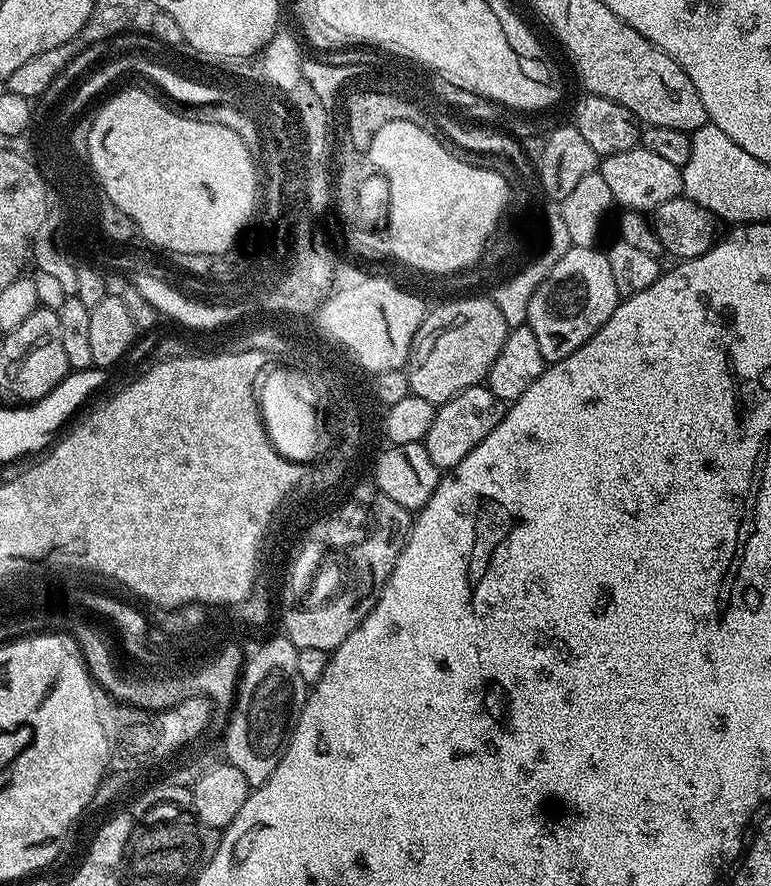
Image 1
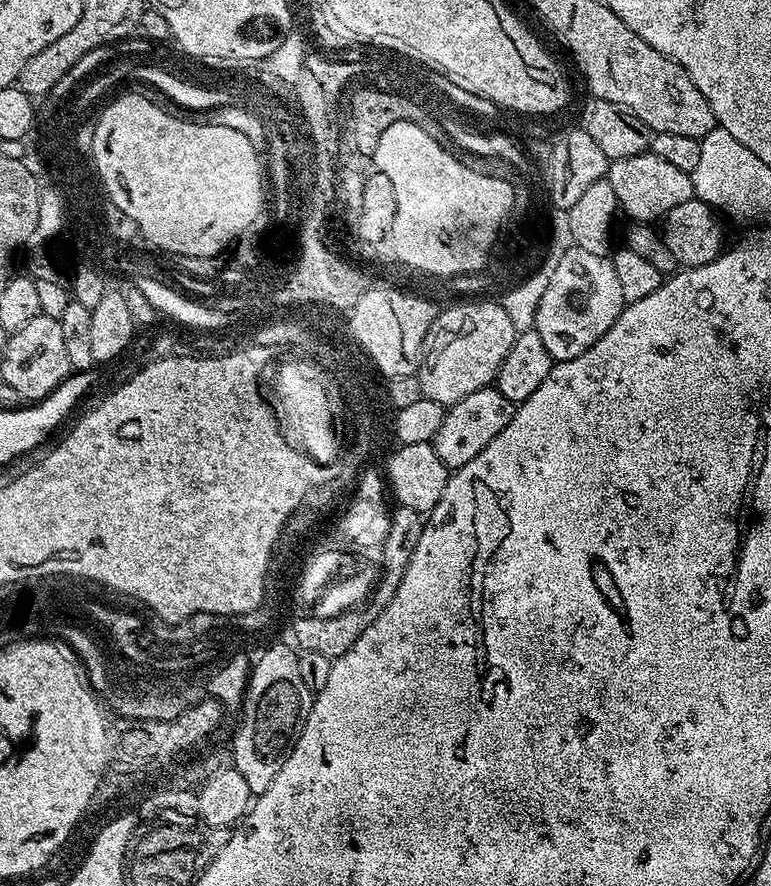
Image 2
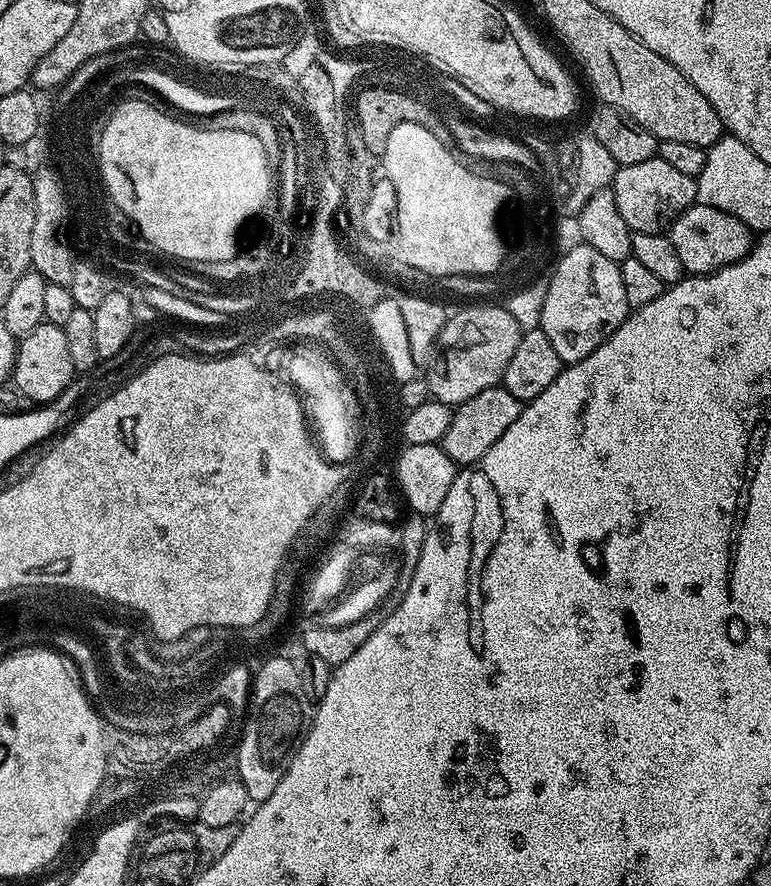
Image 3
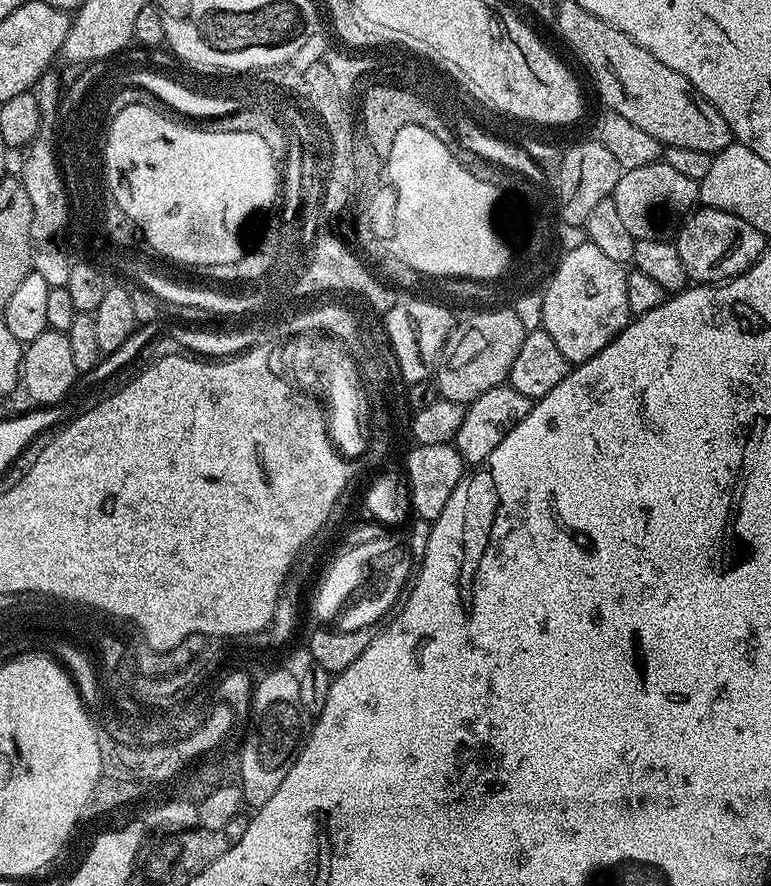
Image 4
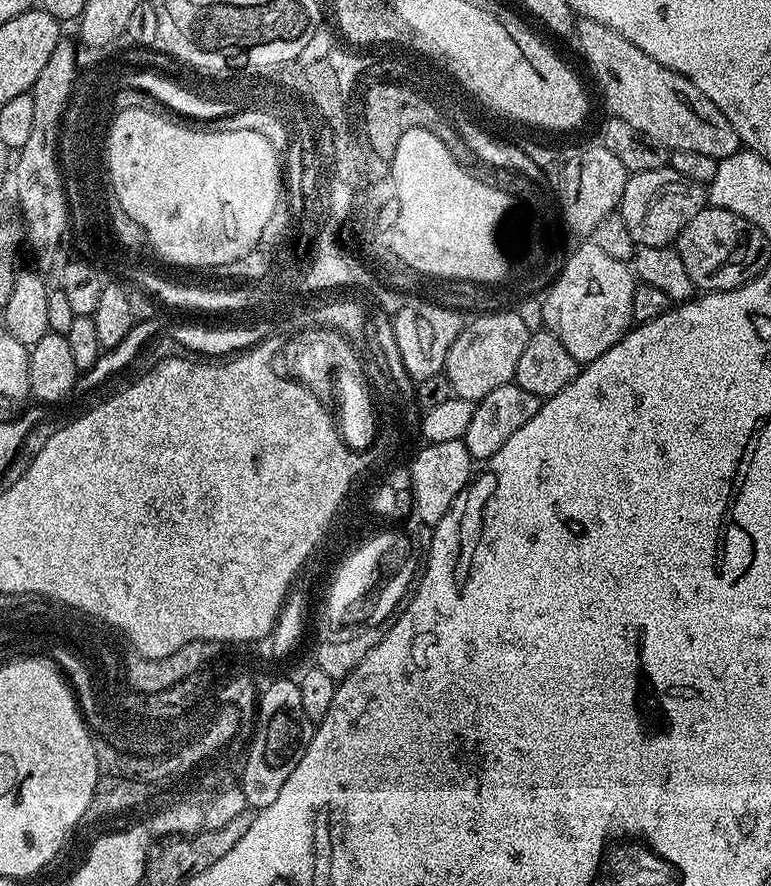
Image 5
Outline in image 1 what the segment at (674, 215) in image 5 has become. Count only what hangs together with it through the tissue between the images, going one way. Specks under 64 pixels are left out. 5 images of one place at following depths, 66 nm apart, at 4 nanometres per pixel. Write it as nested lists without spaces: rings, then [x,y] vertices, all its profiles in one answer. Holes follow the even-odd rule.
[[[642,146],[622,150],[622,154],[610,154],[599,161],[598,170],[610,189],[613,201],[621,209],[630,212],[655,212],[662,202],[681,195],[684,191],[684,174],[681,168],[665,162],[659,154],[653,154]]]

